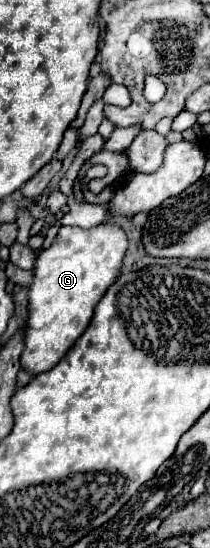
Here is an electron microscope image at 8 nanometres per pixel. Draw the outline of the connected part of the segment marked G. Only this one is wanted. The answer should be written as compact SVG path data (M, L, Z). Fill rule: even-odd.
M115 223L91 229L61 227L35 263L35 279L29 285L29 315L21 365L31 375L49 371L73 347L87 329L93 311L105 291L115 283L127 253L127 233Z

